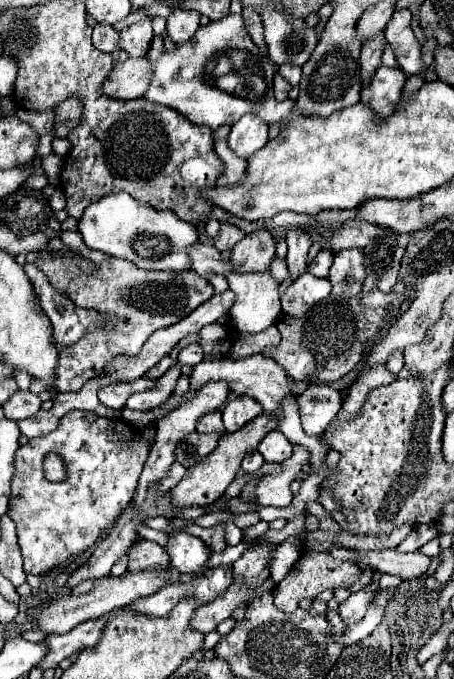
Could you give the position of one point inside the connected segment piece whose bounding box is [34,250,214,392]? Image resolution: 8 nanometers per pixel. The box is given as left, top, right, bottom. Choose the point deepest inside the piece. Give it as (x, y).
(134, 303)

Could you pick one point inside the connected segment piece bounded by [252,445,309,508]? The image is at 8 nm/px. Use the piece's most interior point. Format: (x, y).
(273, 489)

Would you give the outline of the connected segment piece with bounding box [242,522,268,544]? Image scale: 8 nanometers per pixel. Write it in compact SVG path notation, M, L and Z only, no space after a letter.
M260 522L260 524L252 526L252 528L248 528L248 530L244 532L244 538L242 538L242 540L244 540L246 544L250 544L250 542L262 538L266 532L268 532L268 524L266 524L266 522Z

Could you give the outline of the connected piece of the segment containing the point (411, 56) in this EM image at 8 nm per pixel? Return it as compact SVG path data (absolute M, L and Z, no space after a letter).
M398 10L384 32L388 46L394 50L396 60L400 62L400 68L408 76L424 76L428 68L422 62L422 50L418 38L414 36L410 10Z

